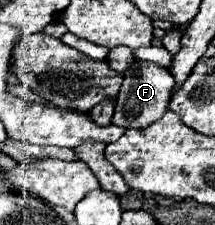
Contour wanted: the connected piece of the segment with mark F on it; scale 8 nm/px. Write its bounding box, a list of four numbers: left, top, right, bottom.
[111,60,175,128]

